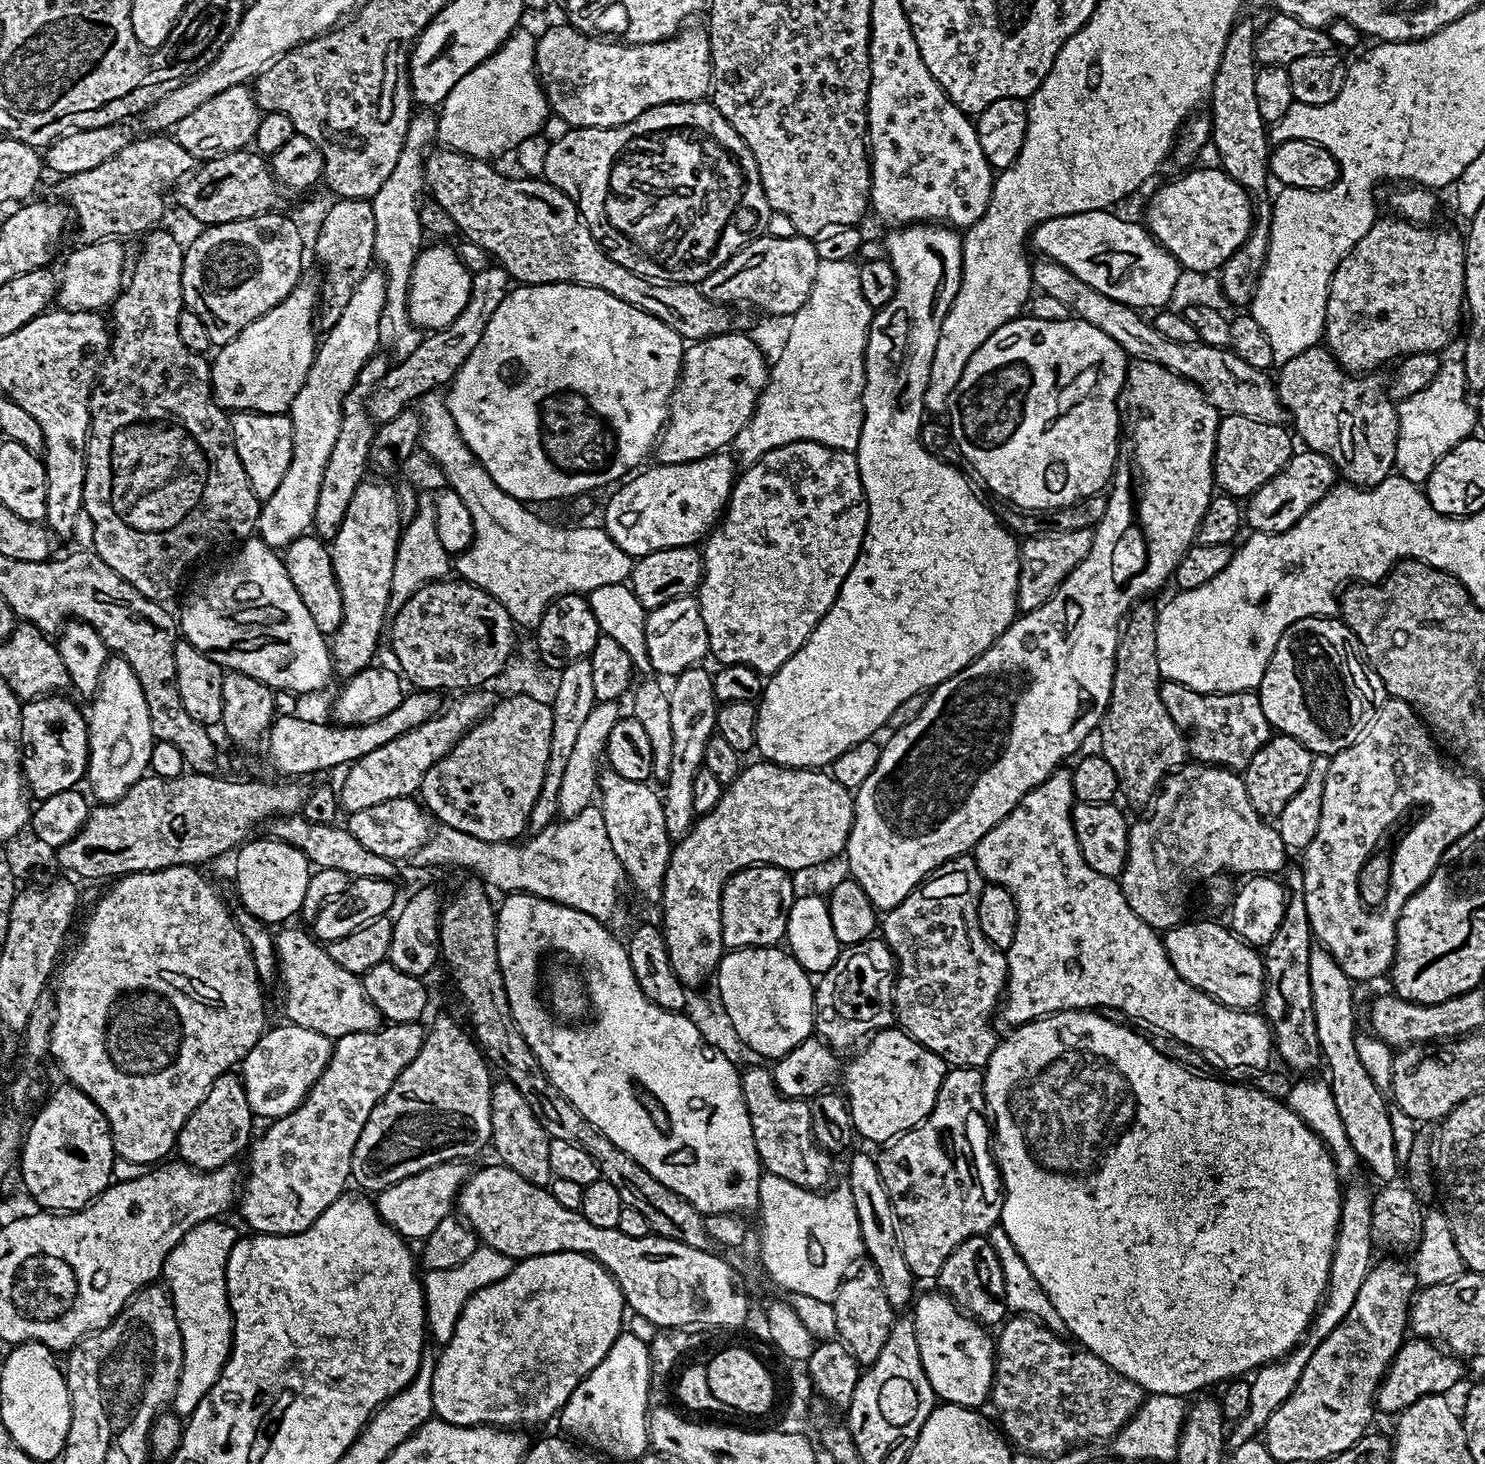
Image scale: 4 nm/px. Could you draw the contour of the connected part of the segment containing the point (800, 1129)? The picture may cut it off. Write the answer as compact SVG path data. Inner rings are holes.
M765 1068L743 1069L740 1085L750 1114L750 1126L754 1130L754 1146L763 1171L769 1176L786 1178L794 1186L802 1186L811 1192L829 1187L833 1157L816 1144L812 1133L812 1109L807 1099L794 1100L784 1096L776 1088L771 1071Z

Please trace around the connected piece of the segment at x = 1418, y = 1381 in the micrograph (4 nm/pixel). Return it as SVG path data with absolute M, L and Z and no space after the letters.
M1408 1338L1400 1347L1384 1381L1376 1391L1375 1407L1384 1412L1399 1414L1406 1411L1418 1398L1442 1396L1451 1393L1451 1388L1464 1376L1464 1368L1453 1353L1437 1346L1427 1338Z

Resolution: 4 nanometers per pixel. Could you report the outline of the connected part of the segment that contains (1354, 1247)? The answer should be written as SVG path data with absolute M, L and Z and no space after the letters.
M1371 1195L1343 1197L1340 1206L1340 1228L1336 1231L1336 1250L1332 1255L1332 1266L1328 1275L1328 1291L1306 1333L1307 1342L1297 1344L1284 1359L1265 1364L1251 1377L1250 1406L1243 1418L1235 1421L1231 1429L1230 1440L1231 1443L1233 1440L1233 1445L1245 1444L1263 1429L1270 1414L1274 1414L1274 1410L1278 1410L1278 1406L1282 1406L1282 1402L1290 1398L1294 1386L1298 1386L1302 1370L1306 1370L1306 1362L1310 1362L1312 1357L1313 1346L1321 1344L1344 1321L1346 1314L1350 1314L1350 1306L1354 1306L1354 1298L1358 1298L1358 1290L1362 1290L1362 1282L1366 1282L1368 1271L1374 1263L1374 1245L1371 1238L1372 1206Z

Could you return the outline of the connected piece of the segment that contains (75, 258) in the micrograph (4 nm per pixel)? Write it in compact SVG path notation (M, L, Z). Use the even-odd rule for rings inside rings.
M119 239L96 240L79 245L64 262L64 272L59 273L54 297L57 307L68 311L99 311L109 307L120 294L126 272L124 248Z

